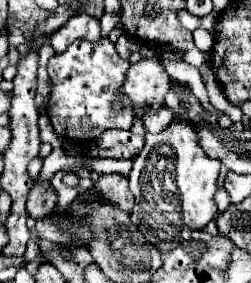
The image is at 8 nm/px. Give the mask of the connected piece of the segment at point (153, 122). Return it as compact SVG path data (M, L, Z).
M163 106L157 114L149 114L143 124L145 124L147 132L161 132L161 130L165 130L165 126L169 126L171 120L173 120L173 114L169 114L169 110Z

